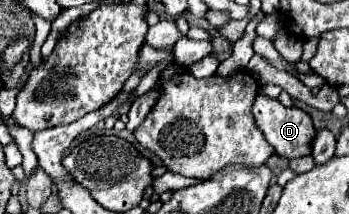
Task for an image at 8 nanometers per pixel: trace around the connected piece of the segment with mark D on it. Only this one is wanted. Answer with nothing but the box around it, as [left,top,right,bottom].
[253,93,315,159]

